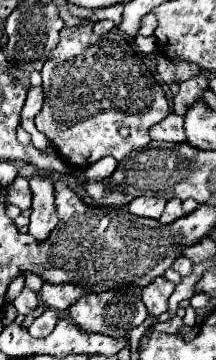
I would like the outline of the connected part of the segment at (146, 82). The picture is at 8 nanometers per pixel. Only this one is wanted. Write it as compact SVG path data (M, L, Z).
M92 25L64 27L60 31L58 47L42 67L42 79L44 107L34 119L36 129L50 139L60 159L74 169L88 167L106 155L122 161L130 151L144 149L144 145L150 143L150 127L170 113L168 97L144 65L144 57L136 53L134 45L116 29L104 37L96 37L92 33Z

